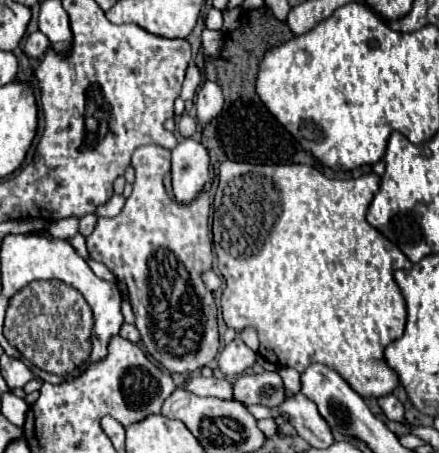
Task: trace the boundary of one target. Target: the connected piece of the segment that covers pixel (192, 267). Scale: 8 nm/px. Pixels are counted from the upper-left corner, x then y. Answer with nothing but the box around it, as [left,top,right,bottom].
[86,146,220,374]

